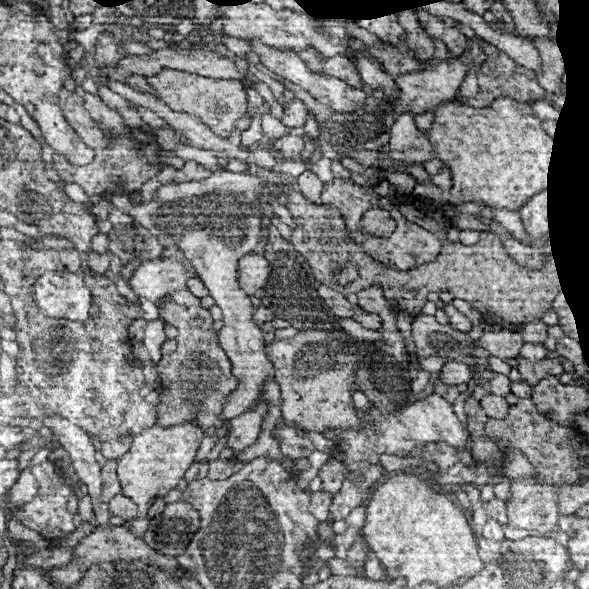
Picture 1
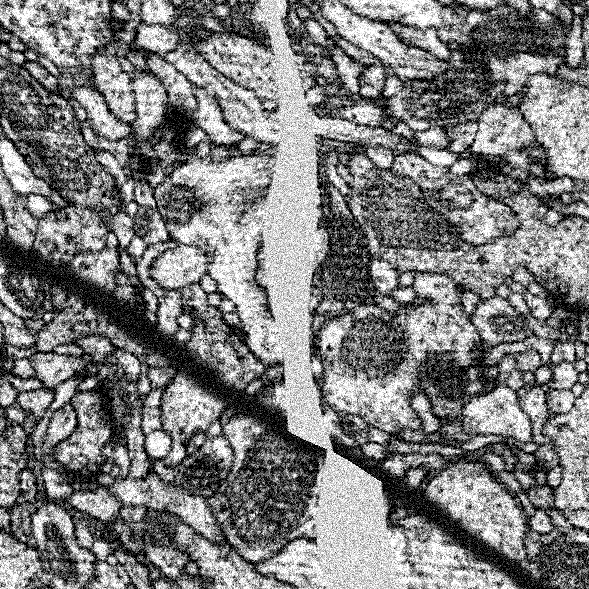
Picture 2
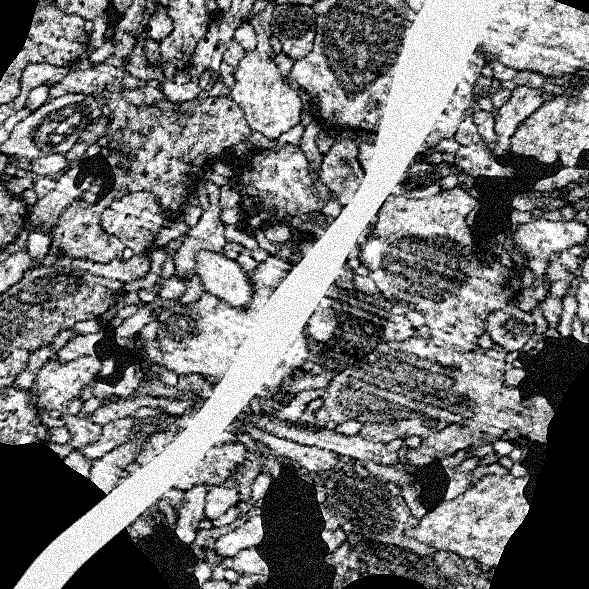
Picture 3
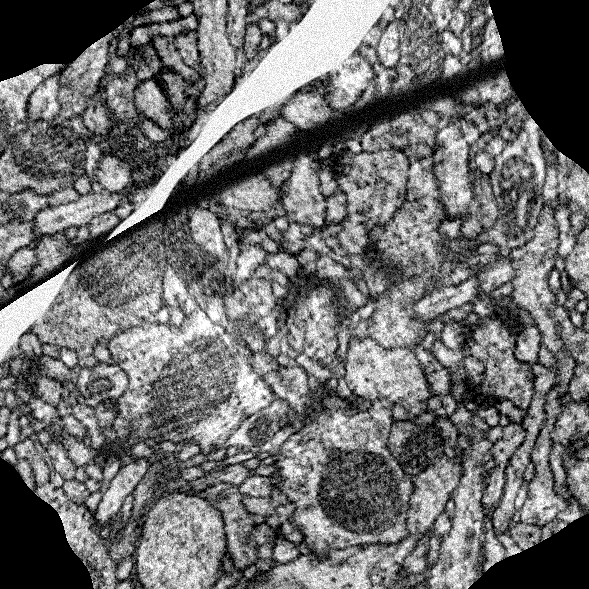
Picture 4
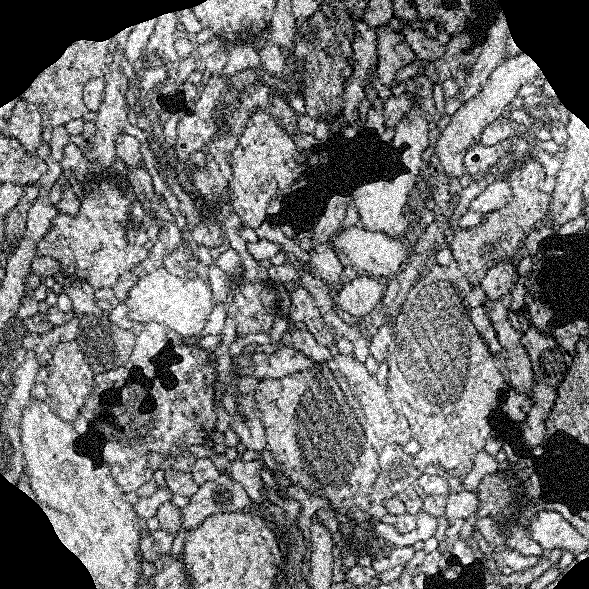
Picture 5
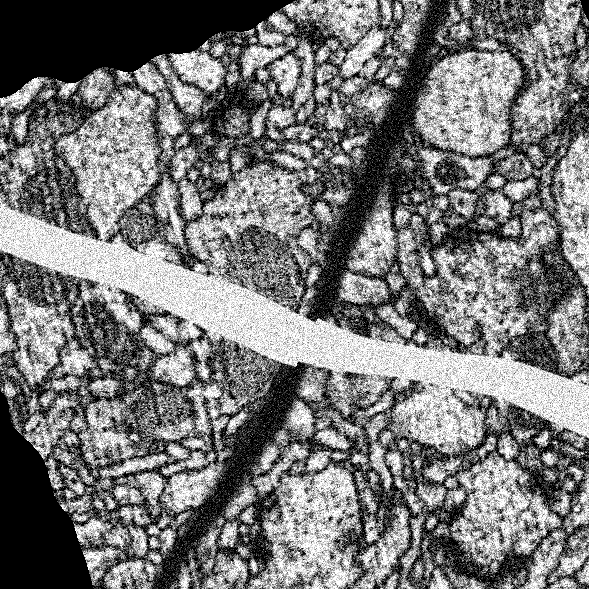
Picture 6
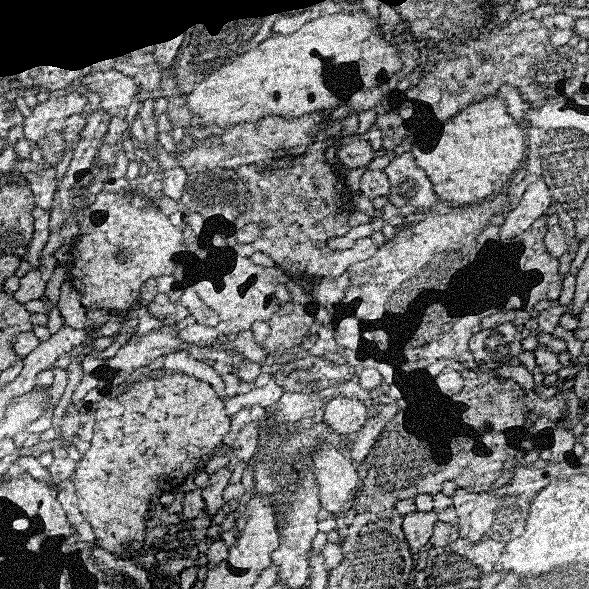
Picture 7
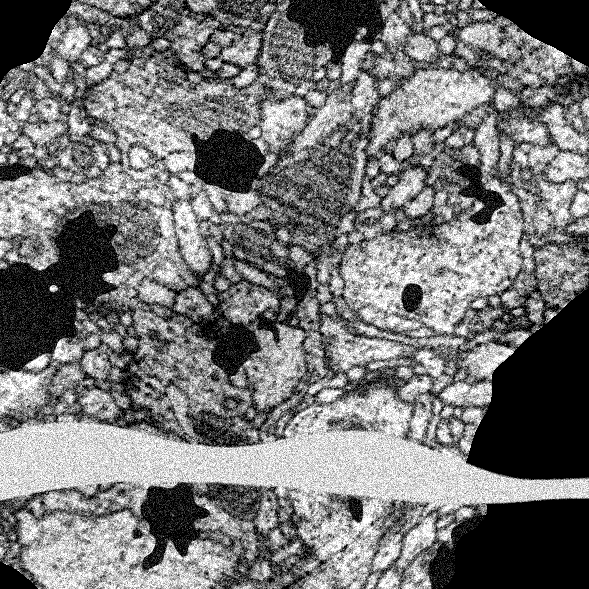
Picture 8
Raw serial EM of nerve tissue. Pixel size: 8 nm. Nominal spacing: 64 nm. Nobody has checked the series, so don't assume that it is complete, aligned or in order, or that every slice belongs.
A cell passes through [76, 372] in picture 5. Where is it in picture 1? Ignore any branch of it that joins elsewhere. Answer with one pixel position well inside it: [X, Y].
[110, 544]

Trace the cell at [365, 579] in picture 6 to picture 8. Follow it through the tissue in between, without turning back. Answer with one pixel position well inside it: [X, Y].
[346, 351]

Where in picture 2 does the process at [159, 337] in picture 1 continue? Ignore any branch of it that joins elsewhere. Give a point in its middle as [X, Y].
[168, 312]

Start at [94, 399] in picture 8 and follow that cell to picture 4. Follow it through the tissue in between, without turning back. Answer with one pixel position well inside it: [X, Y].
[262, 506]

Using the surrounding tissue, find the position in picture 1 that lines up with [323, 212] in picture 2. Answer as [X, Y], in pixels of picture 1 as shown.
[256, 239]

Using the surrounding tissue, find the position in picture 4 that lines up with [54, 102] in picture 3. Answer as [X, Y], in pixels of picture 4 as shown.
[544, 214]

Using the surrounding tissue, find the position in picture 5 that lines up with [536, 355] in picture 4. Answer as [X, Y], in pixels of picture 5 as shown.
[57, 204]

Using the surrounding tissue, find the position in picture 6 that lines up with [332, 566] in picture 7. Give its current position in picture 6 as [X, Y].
[170, 455]

